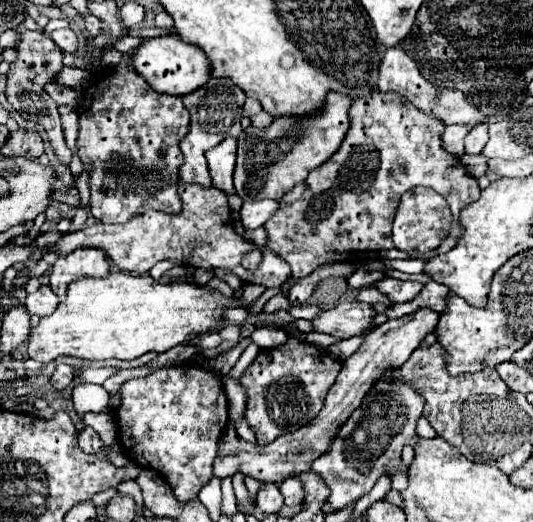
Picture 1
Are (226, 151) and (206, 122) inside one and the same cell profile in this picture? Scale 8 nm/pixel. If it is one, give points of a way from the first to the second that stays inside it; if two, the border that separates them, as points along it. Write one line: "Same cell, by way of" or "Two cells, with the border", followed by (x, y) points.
Two cells, with the border (213, 186), (205, 158), (206, 151), (213, 149), (218, 143), (222, 143), (228, 137), (237, 138)

